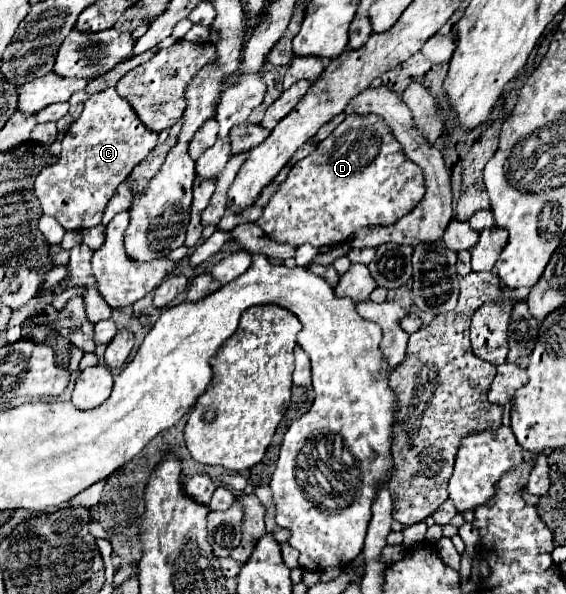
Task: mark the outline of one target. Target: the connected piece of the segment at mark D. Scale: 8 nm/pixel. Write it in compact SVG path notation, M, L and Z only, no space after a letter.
M347 115L311 155L291 167L279 191L263 207L257 225L277 243L333 247L361 227L395 223L423 195L423 171L405 157L391 129L377 115Z

